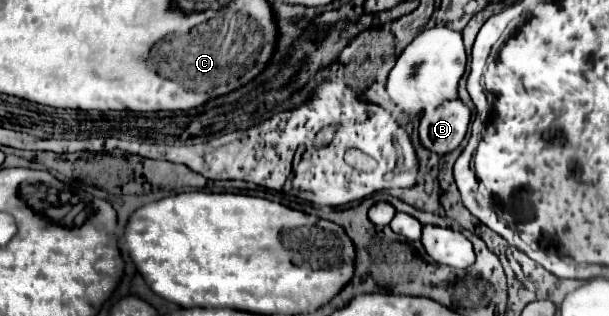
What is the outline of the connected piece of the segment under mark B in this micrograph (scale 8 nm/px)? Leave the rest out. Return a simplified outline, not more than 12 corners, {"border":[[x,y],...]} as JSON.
{"border":[[461,99],[423,113],[421,143],[445,155],[463,141],[471,109]]}

